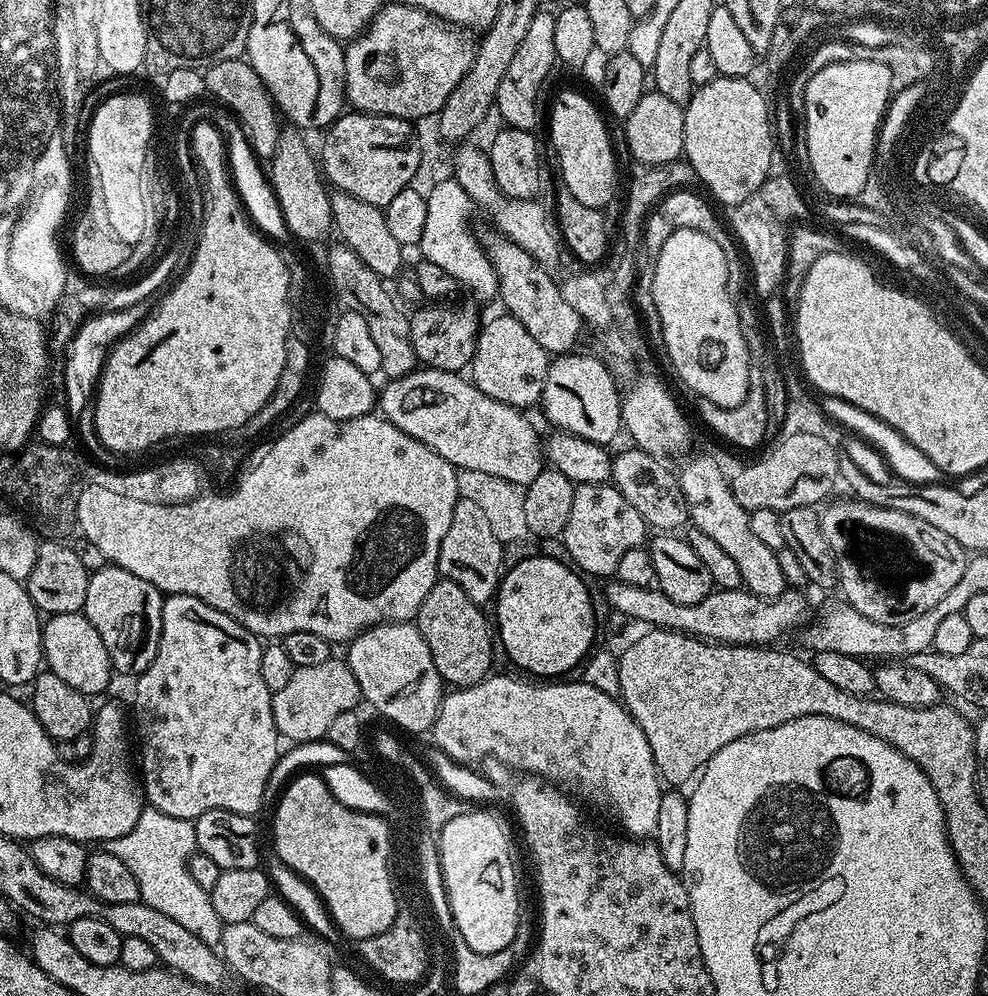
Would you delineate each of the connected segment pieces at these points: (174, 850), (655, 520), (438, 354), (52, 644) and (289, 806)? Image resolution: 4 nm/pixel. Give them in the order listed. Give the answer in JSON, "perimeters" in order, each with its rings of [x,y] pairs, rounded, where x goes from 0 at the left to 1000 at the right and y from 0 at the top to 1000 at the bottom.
{"perimeters":[[[[150,809],[142,816],[140,825],[136,825],[136,833],[132,833],[132,837],[123,837],[123,841],[108,844],[107,853],[115,857],[115,861],[121,862],[132,873],[132,878],[136,878],[137,884],[140,885],[142,903],[148,910],[156,910],[156,914],[176,922],[176,926],[181,926],[186,933],[192,934],[192,938],[204,942],[204,946],[222,949],[228,928],[217,914],[212,893],[200,890],[200,886],[196,886],[194,874],[190,872],[190,864],[199,854],[198,828],[195,824],[172,821],[172,817],[164,817],[164,813]]],[[[643,448],[622,455],[618,466],[618,485],[632,500],[649,516],[651,522],[659,531],[668,534],[685,533],[692,524],[697,523],[696,509],[693,506],[693,497],[690,496],[685,475],[680,473],[665,458],[660,458],[656,453],[651,453]]],[[[437,303],[432,306],[434,309],[425,309],[421,314],[416,314],[413,322],[415,343],[426,366],[452,373],[466,373],[478,364],[488,320],[478,305],[466,305],[463,309],[452,309],[451,306],[449,303]]],[[[84,614],[49,618],[43,627],[43,649],[45,650],[44,666],[48,674],[59,677],[63,685],[75,689],[85,699],[96,701],[100,695],[109,691],[115,680],[111,657],[107,657],[107,648],[103,645],[99,633],[91,629]]],[[[304,777],[291,783],[289,790],[283,795],[281,802],[278,804],[279,820],[275,823],[275,847],[279,850],[279,857],[277,857],[277,859],[280,864],[283,864],[291,871],[296,871],[305,883],[315,888],[317,894],[328,904],[336,926],[340,928],[343,935],[347,937],[349,941],[350,939],[357,940],[357,945],[363,946],[367,944],[369,940],[381,937],[384,932],[388,931],[391,922],[396,921],[396,897],[391,894],[391,882],[389,881],[389,865],[393,862],[393,857],[397,852],[393,823],[385,817],[363,815],[354,809],[346,809],[346,805],[342,805],[342,801],[338,801],[338,797],[334,797],[334,793],[330,789],[327,778],[314,778],[318,777]]]]}

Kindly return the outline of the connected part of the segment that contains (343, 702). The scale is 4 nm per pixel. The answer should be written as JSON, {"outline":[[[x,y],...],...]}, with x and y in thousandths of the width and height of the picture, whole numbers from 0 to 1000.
{"outline":[[[337,661],[326,665],[326,669],[306,669],[300,671],[298,677],[294,677],[294,685],[285,689],[275,697],[275,712],[277,713],[277,729],[280,735],[288,744],[297,748],[314,746],[317,743],[327,743],[334,733],[334,725],[342,721],[342,717],[350,717],[361,710],[360,706],[365,706],[366,700],[364,690],[354,673],[354,669],[347,662]]]}

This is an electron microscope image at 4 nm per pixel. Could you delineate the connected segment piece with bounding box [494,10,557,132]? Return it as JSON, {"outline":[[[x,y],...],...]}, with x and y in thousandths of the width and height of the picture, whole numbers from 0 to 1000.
{"outline":[[[557,11],[544,12],[540,22],[536,22],[536,30],[532,30],[532,38],[528,38],[528,46],[524,46],[524,54],[516,62],[516,70],[512,70],[512,78],[508,78],[508,86],[504,86],[501,111],[506,111],[509,123],[515,129],[538,133],[543,124],[543,99],[547,96],[547,87],[551,79],[559,72],[559,64],[564,63],[561,50],[562,15]]]}

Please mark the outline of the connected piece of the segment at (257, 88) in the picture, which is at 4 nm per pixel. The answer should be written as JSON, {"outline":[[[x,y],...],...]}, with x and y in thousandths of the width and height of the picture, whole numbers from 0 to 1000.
{"outline":[[[247,58],[217,62],[205,69],[205,73],[210,95],[212,97],[215,95],[216,101],[222,102],[239,117],[256,155],[264,162],[274,162],[277,151],[281,151],[285,117],[278,102],[275,101],[274,94],[269,90],[265,78],[261,78],[261,74]]]}

